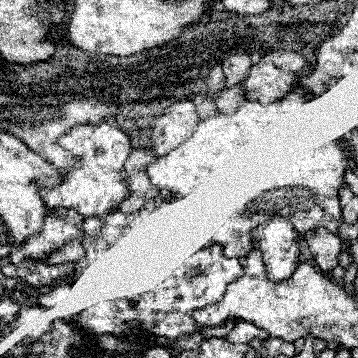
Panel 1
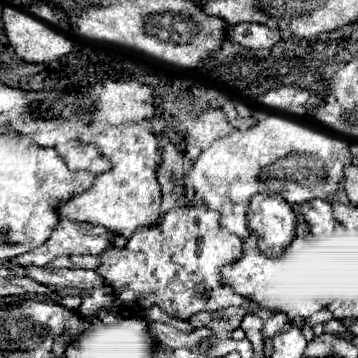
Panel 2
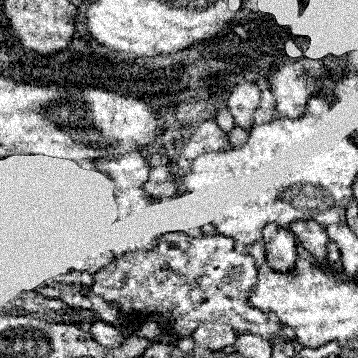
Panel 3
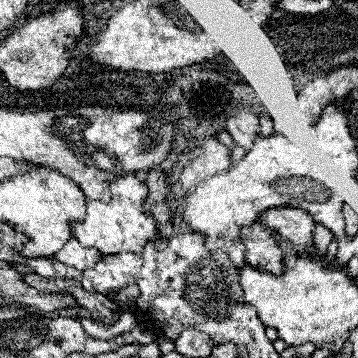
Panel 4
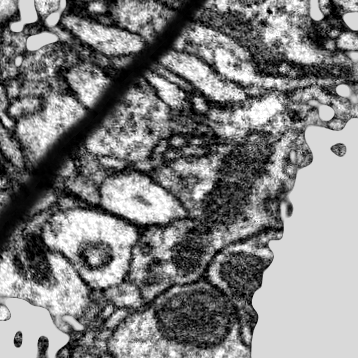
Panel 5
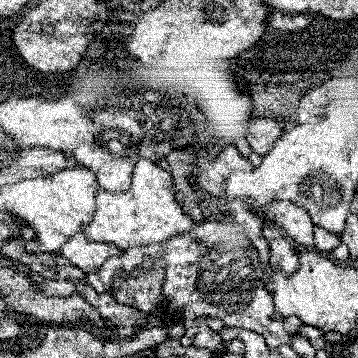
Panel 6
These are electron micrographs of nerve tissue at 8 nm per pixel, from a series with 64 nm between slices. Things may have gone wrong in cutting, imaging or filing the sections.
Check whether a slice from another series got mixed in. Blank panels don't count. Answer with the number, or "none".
5

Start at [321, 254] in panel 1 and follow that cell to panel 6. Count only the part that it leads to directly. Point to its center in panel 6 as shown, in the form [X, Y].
[299, 225]

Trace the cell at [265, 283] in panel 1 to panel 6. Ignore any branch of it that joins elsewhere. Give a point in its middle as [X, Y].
[324, 295]

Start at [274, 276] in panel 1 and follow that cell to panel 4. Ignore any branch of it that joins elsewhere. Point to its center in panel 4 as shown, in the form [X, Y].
[261, 251]

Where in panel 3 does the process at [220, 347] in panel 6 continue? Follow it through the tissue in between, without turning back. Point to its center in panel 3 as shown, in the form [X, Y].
[216, 336]

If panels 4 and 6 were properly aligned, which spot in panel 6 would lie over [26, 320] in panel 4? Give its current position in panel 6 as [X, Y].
[22, 325]

